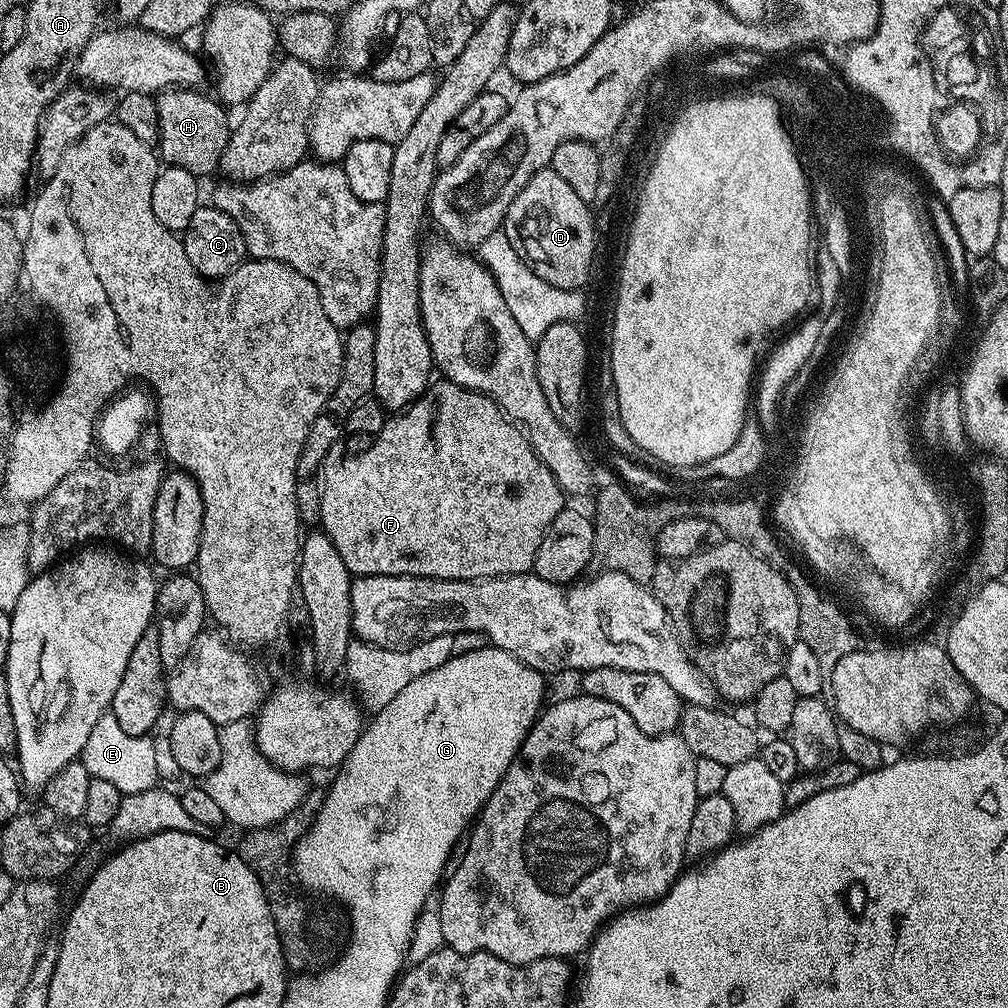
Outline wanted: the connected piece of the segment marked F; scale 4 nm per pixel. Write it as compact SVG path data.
M440 378L429 383L428 387L420 397L415 400L413 404L408 405L407 408L397 411L395 414L389 415L384 421L382 430L377 432L375 436L371 437L368 449L365 450L361 456L347 456L343 452L343 447L334 446L324 455L324 463L322 465L322 475L319 477L318 483L320 485L320 519L318 521L319 527L327 534L334 542L334 546L338 550L338 554L342 554L342 562L346 562L348 571L352 573L353 577L358 576L425 576L426 578L434 578L435 580L478 580L487 578L489 576L513 576L519 572L526 572L531 569L534 558L538 554L538 546L542 542L542 538L546 534L546 530L550 526L550 522L554 522L554 518L566 506L565 493L561 492L558 482L550 474L550 470L543 464L543 462L536 457L536 452L528 444L528 437L524 435L523 431L517 425L511 423L507 416L497 408L489 396L483 396L480 392L474 390L466 390L462 386L458 386L454 382Z

